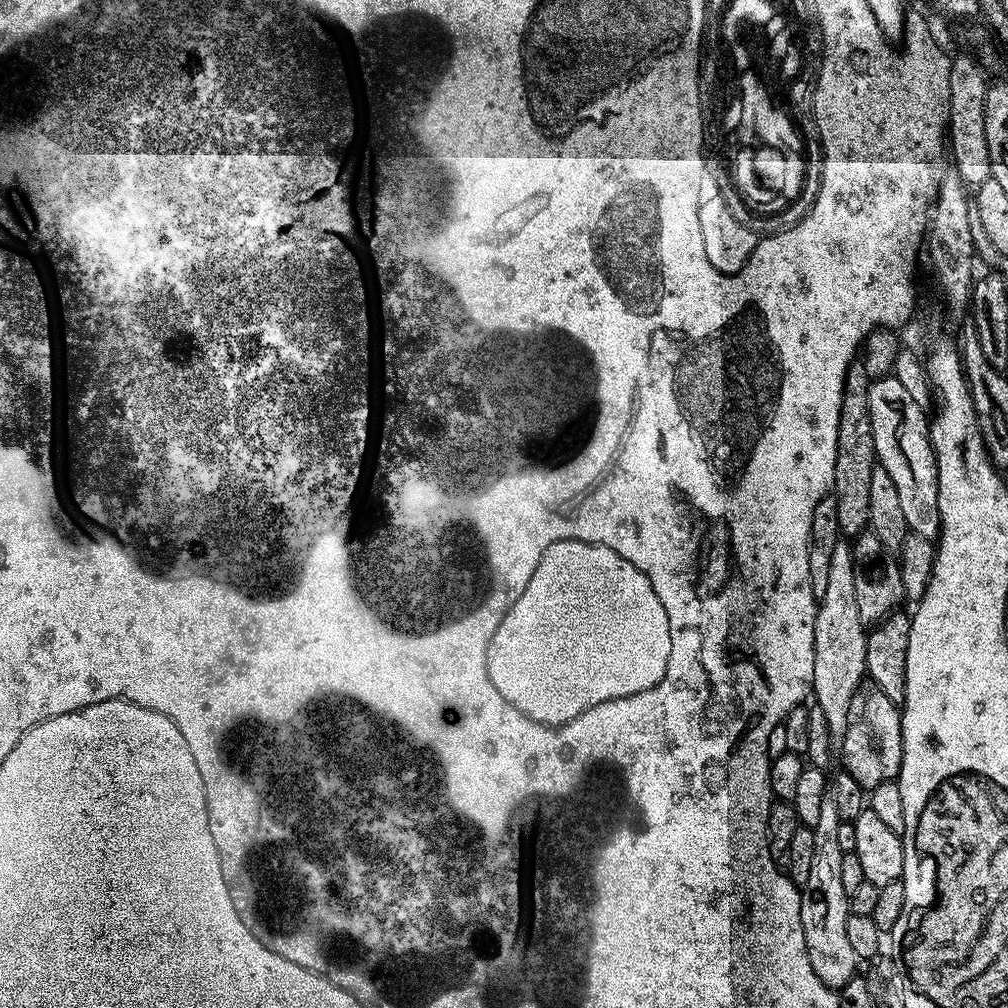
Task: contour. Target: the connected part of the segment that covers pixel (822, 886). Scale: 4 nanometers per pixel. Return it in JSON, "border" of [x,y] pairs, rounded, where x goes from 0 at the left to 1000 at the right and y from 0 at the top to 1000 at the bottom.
{"border":[[[824,788],[818,789],[815,796],[815,808],[812,808],[812,815],[806,821],[808,827],[808,852],[804,859],[804,871],[796,878],[794,886],[794,906],[796,907],[796,927],[800,931],[800,946],[804,950],[804,958],[812,970],[820,980],[830,982],[837,980],[843,970],[850,967],[851,953],[847,941],[843,938],[839,928],[839,911],[842,909],[841,890],[842,885],[835,883],[835,851],[837,844],[831,836],[831,819],[833,818],[831,800],[827,800],[827,792]]]}

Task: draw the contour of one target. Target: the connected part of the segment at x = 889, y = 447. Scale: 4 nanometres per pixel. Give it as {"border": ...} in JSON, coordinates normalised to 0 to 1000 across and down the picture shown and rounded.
{"border":[[[876,373],[874,377],[865,378],[863,383],[863,423],[867,427],[867,446],[872,463],[878,464],[887,482],[891,482],[891,495],[902,528],[932,533],[931,462],[925,444],[922,410],[907,399],[889,373]]]}

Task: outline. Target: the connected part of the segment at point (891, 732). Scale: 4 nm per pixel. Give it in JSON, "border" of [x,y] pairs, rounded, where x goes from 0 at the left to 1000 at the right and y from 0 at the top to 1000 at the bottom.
{"border":[[[867,681],[849,687],[843,696],[841,719],[835,735],[837,741],[835,762],[858,784],[870,782],[875,776],[889,774],[892,771],[897,735],[893,707],[891,699]]]}

